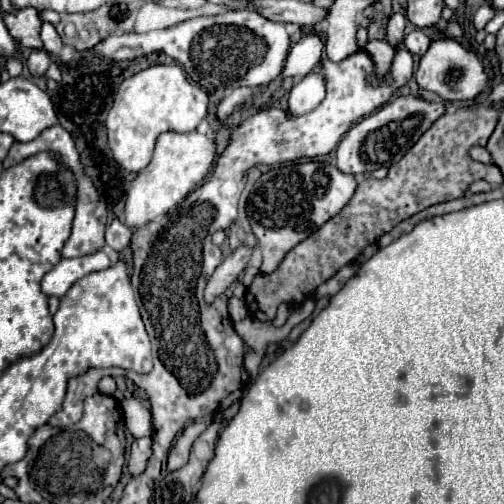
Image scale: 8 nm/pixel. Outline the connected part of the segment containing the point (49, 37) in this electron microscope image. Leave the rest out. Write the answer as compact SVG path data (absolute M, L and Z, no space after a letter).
M44 23L44 25L42 25L42 31L40 31L40 37L42 37L42 41L44 41L44 49L46 49L52 57L58 59L58 53L60 53L60 49L62 49L62 39L60 39L60 35L56 33L54 25L52 25L52 23Z

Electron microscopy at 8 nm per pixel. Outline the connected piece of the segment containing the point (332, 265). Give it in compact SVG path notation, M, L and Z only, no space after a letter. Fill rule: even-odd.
M468 103L456 111L444 113L420 137L420 141L388 169L384 179L368 177L360 181L354 197L338 215L328 219L316 233L290 249L274 273L258 273L252 279L250 287L246 289L246 305L250 313L262 321L272 321L280 303L298 305L300 301L308 299L318 285L328 281L340 267L352 263L366 245L376 243L400 221L436 203L462 197L478 179L500 185L502 175L496 165L482 165L468 155L470 147L486 145L488 137L496 129L498 117L500 111L496 107L482 103Z

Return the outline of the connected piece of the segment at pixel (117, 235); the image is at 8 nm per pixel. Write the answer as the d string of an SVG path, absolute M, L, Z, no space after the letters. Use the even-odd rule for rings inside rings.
M114 219L110 223L110 227L106 229L106 245L112 247L114 251L122 251L124 247L130 245L130 237L132 237L132 229L126 227L120 219Z

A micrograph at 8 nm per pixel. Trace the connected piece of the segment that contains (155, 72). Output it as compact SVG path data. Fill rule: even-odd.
M152 65L128 79L122 81L120 89L114 93L113 105L108 111L106 129L108 146L114 153L114 159L126 171L142 171L154 151L154 143L164 131L194 131L200 121L206 117L208 95L198 85L192 85L186 79L186 73L180 65Z

